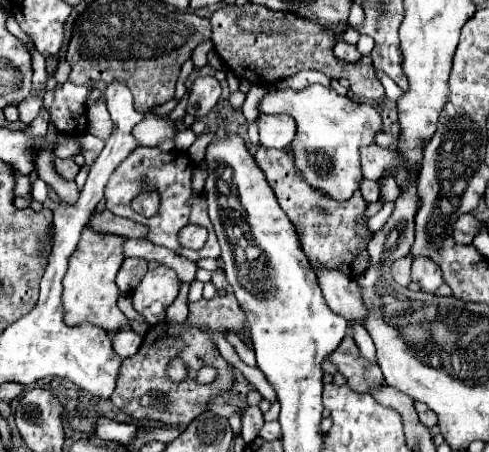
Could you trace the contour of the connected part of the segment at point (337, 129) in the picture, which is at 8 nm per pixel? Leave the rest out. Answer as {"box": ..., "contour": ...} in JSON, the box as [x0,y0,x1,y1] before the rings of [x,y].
{"box":[257,85,381,201],"contour":[[[309,85],[301,91],[267,87],[257,109],[259,113],[287,113],[295,119],[297,133],[291,151],[295,153],[297,169],[311,187],[323,189],[335,201],[345,201],[359,189],[359,147],[371,145],[375,133],[381,131],[381,117],[371,105],[355,103],[325,85]]]}

